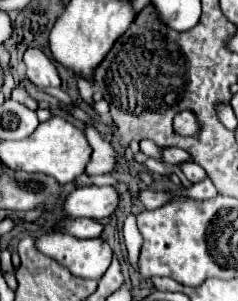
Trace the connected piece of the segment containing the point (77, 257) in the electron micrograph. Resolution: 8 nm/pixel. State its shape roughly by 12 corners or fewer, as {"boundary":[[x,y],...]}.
{"boundary":[[42,234],[36,248],[72,276],[100,280],[112,262],[104,238]]}

